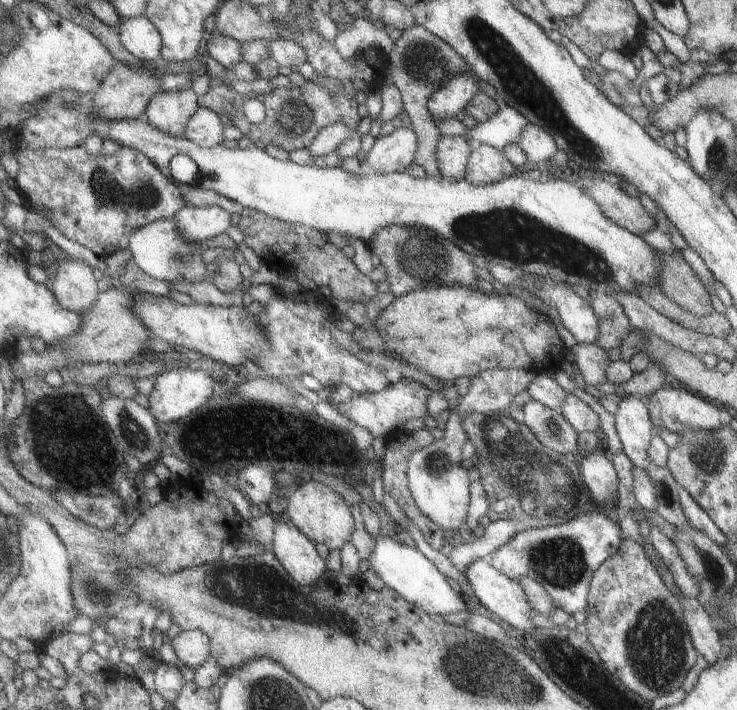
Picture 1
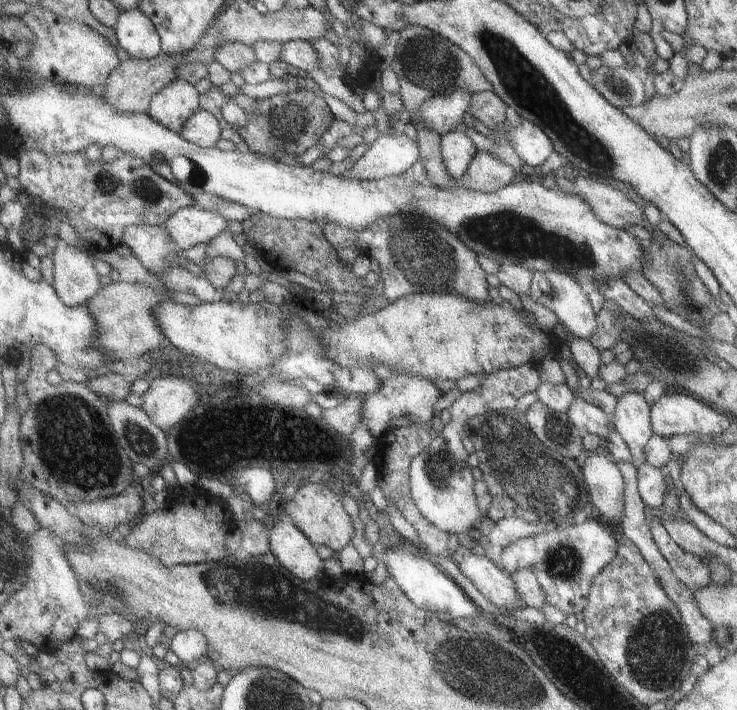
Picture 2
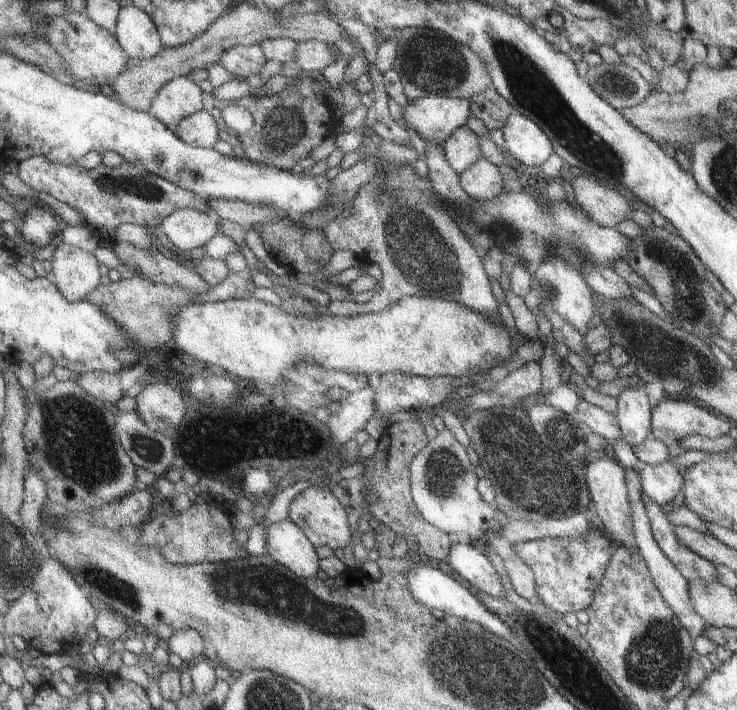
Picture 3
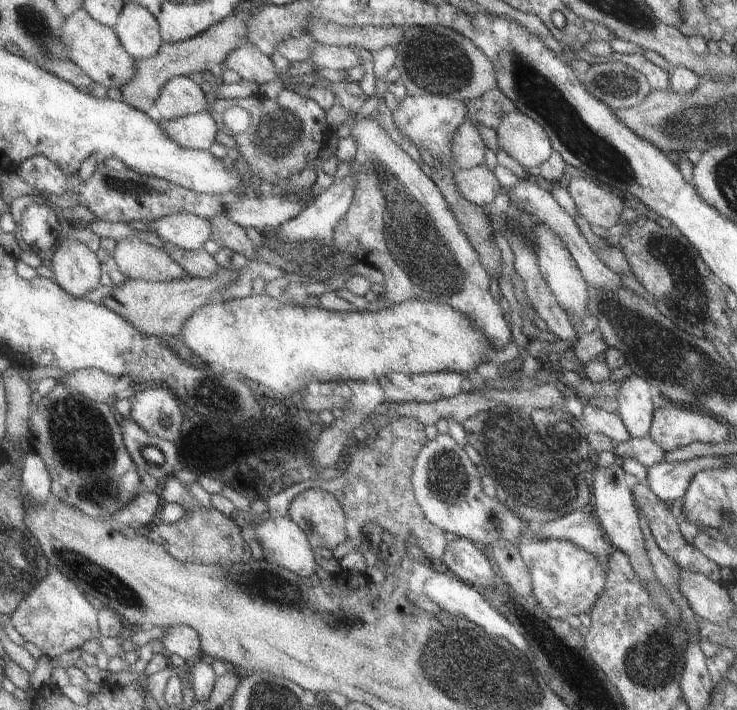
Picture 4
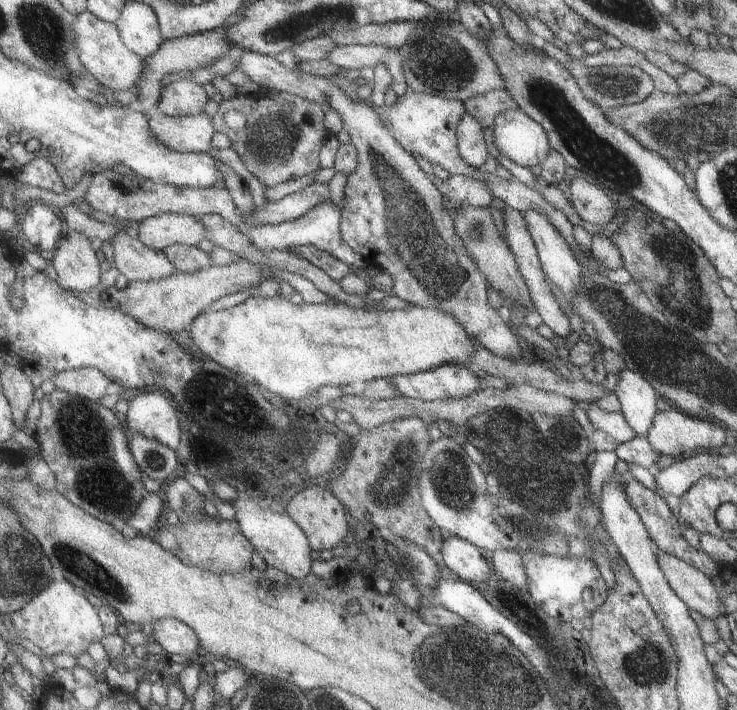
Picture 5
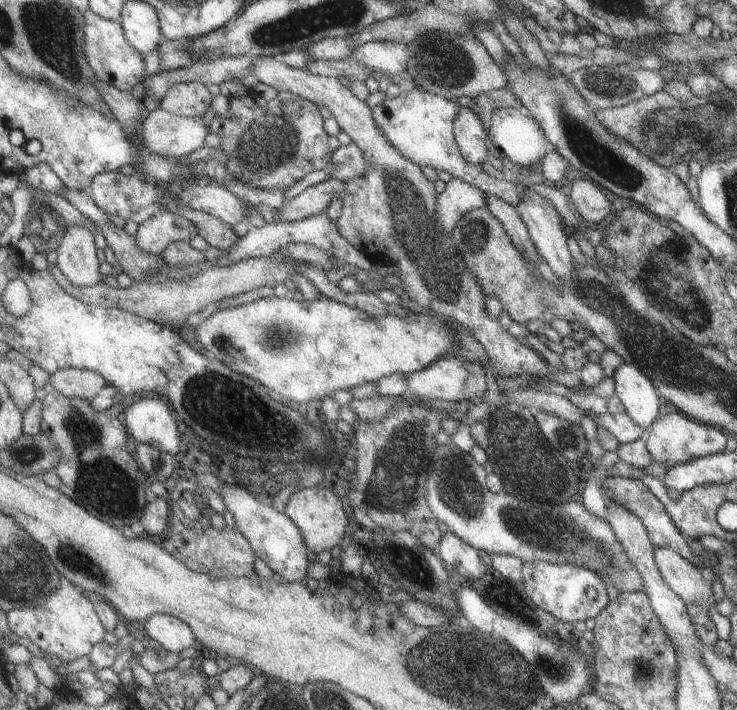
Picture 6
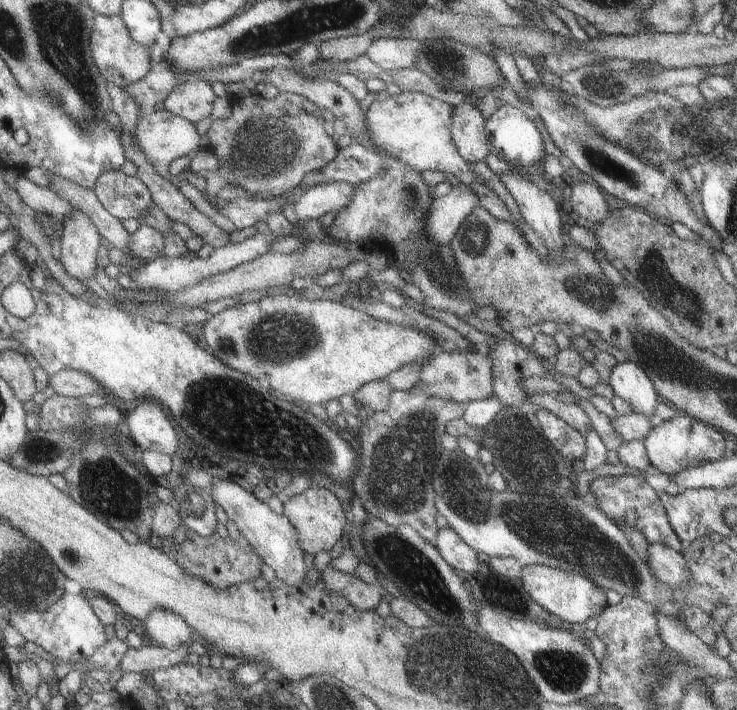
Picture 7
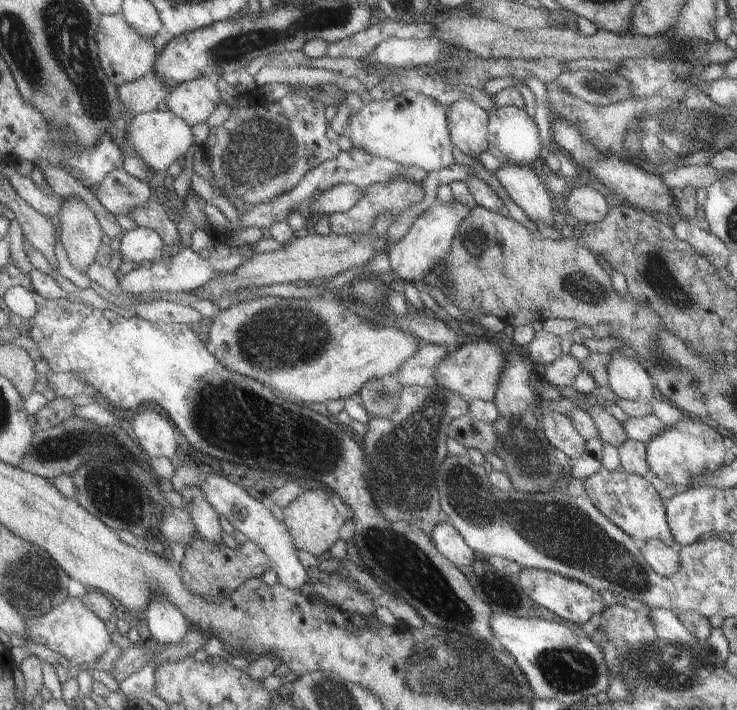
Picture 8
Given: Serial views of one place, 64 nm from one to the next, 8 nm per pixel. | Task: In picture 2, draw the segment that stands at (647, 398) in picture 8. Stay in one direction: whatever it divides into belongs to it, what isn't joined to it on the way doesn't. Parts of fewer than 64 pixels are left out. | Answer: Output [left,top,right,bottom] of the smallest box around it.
[612,392,653,463]

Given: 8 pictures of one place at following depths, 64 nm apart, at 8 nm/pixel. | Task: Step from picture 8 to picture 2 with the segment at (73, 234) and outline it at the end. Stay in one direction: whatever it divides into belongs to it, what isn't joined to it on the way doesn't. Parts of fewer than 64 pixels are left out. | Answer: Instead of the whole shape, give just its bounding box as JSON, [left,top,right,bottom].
[52,241,101,308]

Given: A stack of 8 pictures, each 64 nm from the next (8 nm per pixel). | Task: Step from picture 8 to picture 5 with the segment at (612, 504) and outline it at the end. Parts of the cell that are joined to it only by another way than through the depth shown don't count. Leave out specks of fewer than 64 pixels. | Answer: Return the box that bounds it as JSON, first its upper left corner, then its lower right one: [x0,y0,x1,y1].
[623,481,719,581]

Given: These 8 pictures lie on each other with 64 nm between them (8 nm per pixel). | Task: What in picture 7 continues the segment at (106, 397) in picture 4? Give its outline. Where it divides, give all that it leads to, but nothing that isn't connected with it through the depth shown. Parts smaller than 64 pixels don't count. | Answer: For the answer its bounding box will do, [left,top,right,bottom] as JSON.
[50,369,102,398]

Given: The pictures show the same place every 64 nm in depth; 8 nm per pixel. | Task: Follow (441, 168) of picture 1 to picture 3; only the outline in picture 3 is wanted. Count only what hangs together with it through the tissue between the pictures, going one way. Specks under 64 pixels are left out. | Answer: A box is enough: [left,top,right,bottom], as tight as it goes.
[441,125,483,175]

